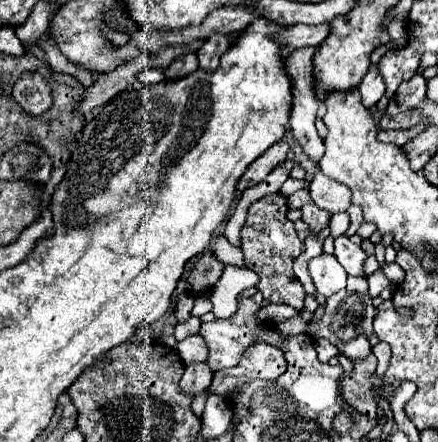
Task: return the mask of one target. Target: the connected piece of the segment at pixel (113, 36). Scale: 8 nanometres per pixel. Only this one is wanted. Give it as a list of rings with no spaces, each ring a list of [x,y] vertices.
[[[109,31],[109,33],[105,33],[105,39],[111,43],[111,47],[117,49],[117,47],[129,43],[129,33],[123,33],[123,31]]]

